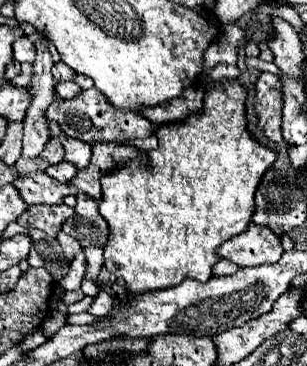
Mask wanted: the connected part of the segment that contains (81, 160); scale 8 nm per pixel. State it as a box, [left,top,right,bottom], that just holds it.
[65,139,91,169]

